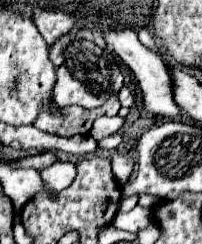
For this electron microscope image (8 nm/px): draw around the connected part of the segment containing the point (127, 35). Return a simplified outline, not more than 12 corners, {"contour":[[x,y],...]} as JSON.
{"contour":[[131,28],[103,30],[133,70],[145,110],[171,118],[177,108],[163,58]]}

